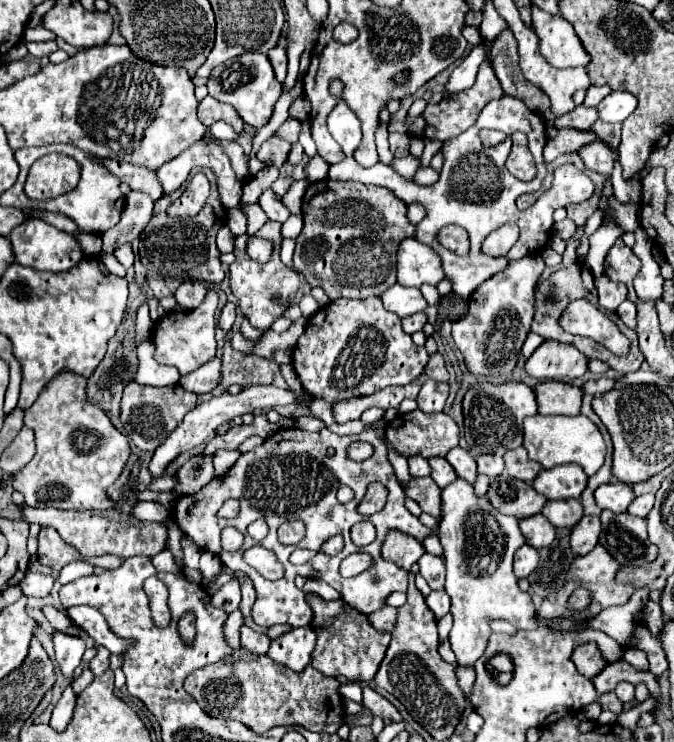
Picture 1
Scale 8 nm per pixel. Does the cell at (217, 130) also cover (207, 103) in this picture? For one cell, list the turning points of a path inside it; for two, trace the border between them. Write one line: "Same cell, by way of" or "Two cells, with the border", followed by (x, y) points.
Two cells, with the border (209, 128), (210, 126), (212, 126), (212, 124), (214, 124), (214, 121), (224, 121), (227, 122), (234, 129), (234, 132), (238, 136)

